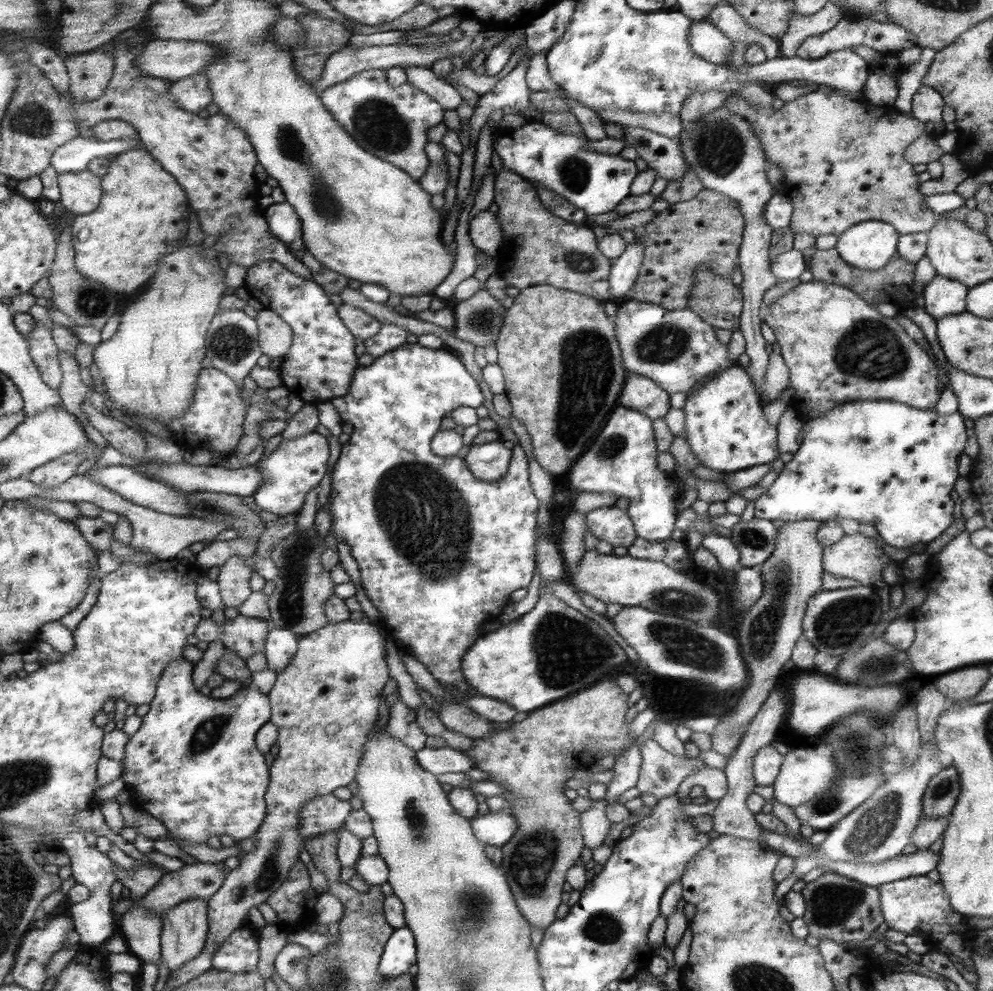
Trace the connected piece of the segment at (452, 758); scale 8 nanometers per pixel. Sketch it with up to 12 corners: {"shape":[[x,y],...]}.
{"shape":[[424,748],[417,760],[434,776],[475,768],[465,752]]}

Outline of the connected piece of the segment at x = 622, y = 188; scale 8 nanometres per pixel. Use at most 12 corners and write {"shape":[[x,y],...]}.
{"shape":[[536,116],[493,150],[586,215],[614,211],[641,174],[584,132]]}

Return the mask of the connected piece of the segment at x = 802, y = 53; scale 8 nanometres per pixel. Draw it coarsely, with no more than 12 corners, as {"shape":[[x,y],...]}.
{"shape":[[842,17],[809,36],[794,54],[818,60],[830,52],[868,46],[899,52],[916,34],[894,21]]}

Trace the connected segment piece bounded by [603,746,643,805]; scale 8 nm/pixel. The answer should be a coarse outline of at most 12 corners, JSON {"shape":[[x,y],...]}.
{"shape":[[636,746],[616,759],[607,784],[605,804],[618,803],[636,786],[642,750]]}

